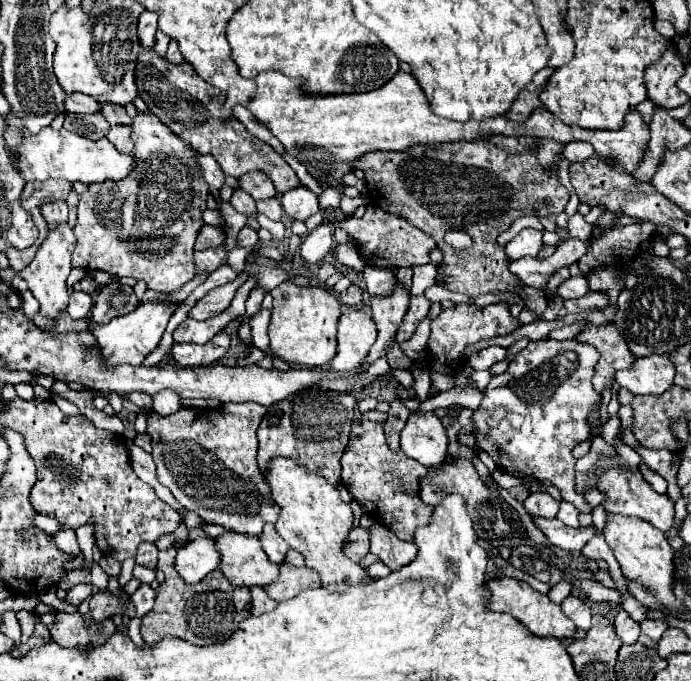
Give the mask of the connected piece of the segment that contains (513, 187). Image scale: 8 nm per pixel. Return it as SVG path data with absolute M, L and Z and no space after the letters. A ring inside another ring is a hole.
M482 139L482 141L458 141L448 143L442 149L428 149L428 147L412 147L408 151L372 151L362 155L362 159L354 161L354 167L362 169L366 175L368 195L374 205L378 205L386 213L402 215L414 227L426 231L442 249L444 259L438 267L436 283L454 291L464 293L470 297L494 293L494 291L514 291L518 285L518 277L508 271L508 257L504 247L496 243L498 233L506 231L512 221L520 215L556 215L564 211L564 205L570 199L570 191L560 183L558 169L544 169L538 165L538 143L534 149L524 153L506 153L498 145ZM452 229L462 229L472 237L472 247L468 249L454 249L444 241L444 235Z

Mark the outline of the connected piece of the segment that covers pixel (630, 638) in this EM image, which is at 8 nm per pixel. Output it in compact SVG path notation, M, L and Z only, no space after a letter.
M618 611L618 613L616 613L614 627L616 627L618 635L622 637L622 643L624 643L624 645L630 645L630 643L638 641L638 635L640 635L640 623L634 621L626 611Z

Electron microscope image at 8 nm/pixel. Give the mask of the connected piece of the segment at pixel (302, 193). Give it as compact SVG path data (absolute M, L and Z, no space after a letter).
M296 187L294 191L286 191L280 197L280 203L284 211L296 219L296 221L306 221L310 215L318 213L318 195L312 193L306 187Z

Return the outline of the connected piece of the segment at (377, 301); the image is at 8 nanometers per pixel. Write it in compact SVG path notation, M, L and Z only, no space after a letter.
M400 281L394 283L394 289L392 289L390 295L386 295L386 297L372 295L370 297L372 319L374 319L374 323L378 327L378 339L372 345L370 355L366 357L366 363L360 369L348 371L348 373L342 373L342 375L348 377L348 375L354 375L358 371L366 371L372 361L386 355L386 349L394 341L394 335L396 335L396 331L398 331L398 327L400 327L400 323L402 323L402 319L406 315L408 305L410 305L410 291Z

